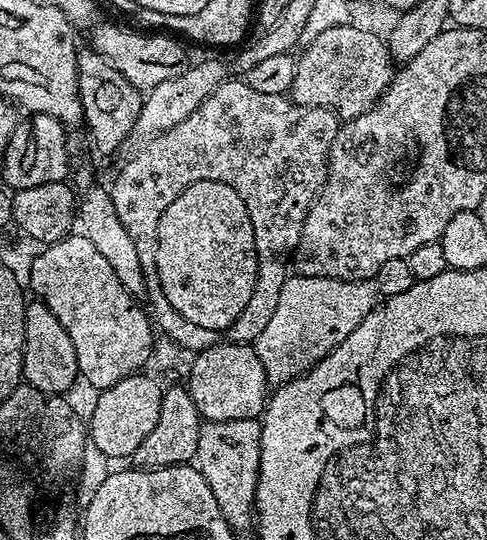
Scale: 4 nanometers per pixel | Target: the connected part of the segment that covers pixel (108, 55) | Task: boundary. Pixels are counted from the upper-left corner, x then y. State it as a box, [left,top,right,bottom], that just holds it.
[90,22,189,90]

